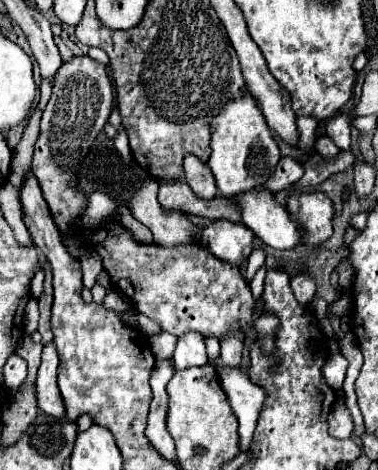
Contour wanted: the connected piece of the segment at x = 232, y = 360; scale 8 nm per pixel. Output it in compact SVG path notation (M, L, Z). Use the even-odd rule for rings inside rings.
M229 335L225 341L221 339L221 359L225 369L237 369L241 365L241 353L243 353L243 339L237 335Z

